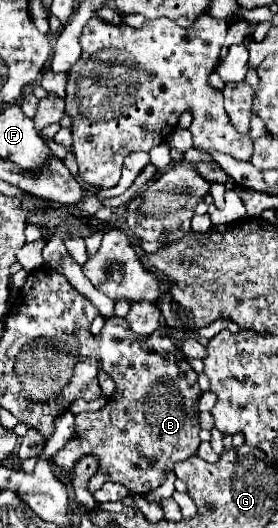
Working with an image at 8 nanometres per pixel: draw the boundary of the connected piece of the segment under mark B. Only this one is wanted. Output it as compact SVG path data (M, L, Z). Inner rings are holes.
M113 317L105 325L115 325L121 327L119 331L123 331L115 335L109 333L113 339L101 335L99 361L109 377L115 379L115 391L101 411L75 415L79 439L73 439L59 449L53 455L53 463L61 471L69 473L83 455L95 455L99 469L89 481L91 493L95 493L107 481L121 483L135 493L149 493L163 483L165 475L173 471L177 461L193 457L199 447L201 427L197 405L201 389L197 385L197 373L163 329L157 329L145 339L137 339L129 337L125 317ZM115 339L129 339L131 343Z

